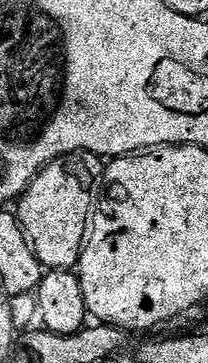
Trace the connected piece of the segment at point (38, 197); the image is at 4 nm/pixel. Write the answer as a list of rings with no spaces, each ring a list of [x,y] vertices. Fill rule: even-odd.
[[[71,153],[70,155],[62,155],[58,159],[54,159],[44,170],[38,174],[30,183],[30,187],[22,196],[18,198],[18,216],[22,223],[22,231],[26,231],[26,239],[30,243],[30,247],[34,247],[34,255],[38,255],[40,262],[44,264],[45,270],[51,271],[54,269],[66,269],[69,271],[75,270],[80,264],[80,252],[84,249],[84,243],[90,228],[90,218],[94,212],[94,193],[92,197],[92,188],[97,188],[98,182],[103,178],[106,165],[97,153]]]

